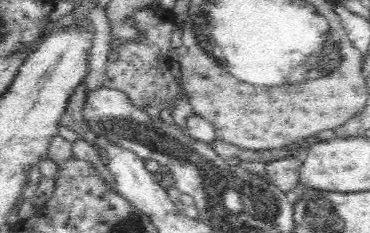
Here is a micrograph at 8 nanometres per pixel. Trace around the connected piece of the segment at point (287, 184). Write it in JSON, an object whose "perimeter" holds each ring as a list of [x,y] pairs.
{"perimeter":[[[289,156],[286,159],[267,162],[264,181],[290,194],[299,182],[300,168],[304,165],[302,157]]]}

